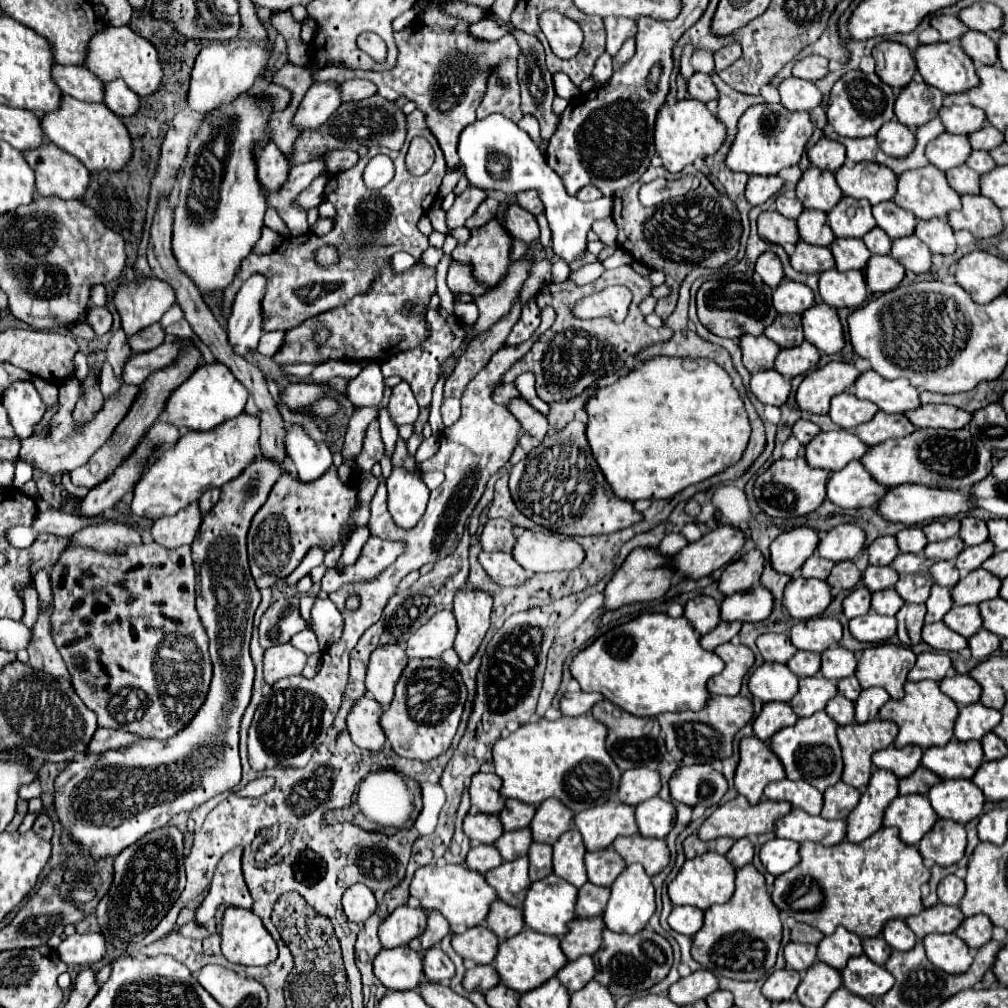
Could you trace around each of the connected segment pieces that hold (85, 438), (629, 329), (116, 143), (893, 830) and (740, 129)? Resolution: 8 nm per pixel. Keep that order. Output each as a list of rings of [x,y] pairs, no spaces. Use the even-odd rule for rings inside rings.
[[[69,377],[69,381],[65,381],[65,385],[59,385],[59,411],[53,415],[53,419],[49,421],[49,425],[43,429],[41,435],[23,439],[19,455],[27,463],[31,463],[35,469],[45,471],[49,475],[73,471],[73,469],[85,465],[87,459],[91,457],[91,453],[95,453],[95,449],[99,449],[111,437],[117,423],[129,411],[137,391],[139,391],[139,387],[131,387],[131,385],[123,383],[119,395],[105,399],[105,407],[99,411],[99,415],[93,421],[89,421],[85,425],[75,425],[75,421],[71,419],[71,409],[75,407],[75,399],[79,399],[79,381],[77,381],[77,377]]]
[[[629,265],[613,269],[613,271],[605,271],[595,283],[591,285],[575,285],[573,281],[563,281],[563,283],[549,283],[545,285],[535,301],[555,307],[557,311],[557,319],[553,323],[553,327],[549,331],[545,331],[531,347],[529,353],[525,353],[525,357],[521,357],[521,361],[517,361],[517,365],[513,365],[513,369],[509,369],[509,373],[505,373],[503,381],[513,381],[517,375],[531,371],[537,377],[537,395],[551,403],[551,401],[559,401],[559,399],[569,399],[575,395],[581,395],[587,387],[593,385],[593,381],[605,377],[605,375],[619,375],[619,371],[623,369],[625,361],[631,359],[639,349],[657,343],[657,341],[667,341],[673,333],[669,329],[653,329],[645,323],[643,315],[639,313],[639,301],[645,299],[651,291],[651,281],[647,277],[641,277],[639,273],[635,273]],[[609,285],[625,285],[629,287],[629,291],[633,293],[633,301],[629,305],[629,315],[623,323],[613,323],[611,319],[577,319],[575,315],[571,315],[571,307],[587,297],[589,293],[599,293]]]
[[[63,95],[57,111],[49,111],[41,117],[43,133],[49,141],[59,145],[63,151],[75,155],[89,171],[97,169],[123,169],[131,157],[131,139],[123,121],[109,111],[103,103],[85,103],[75,97]]]
[[[881,827],[877,833],[873,833],[861,843],[841,841],[835,847],[825,847],[819,843],[805,841],[799,847],[799,857],[801,861],[791,871],[775,879],[771,899],[781,911],[787,911],[791,917],[795,917],[801,923],[813,925],[825,935],[831,935],[839,925],[843,925],[847,931],[859,935],[861,939],[877,937],[885,921],[905,919],[909,915],[917,915],[923,909],[919,887],[925,881],[929,881],[931,873],[925,867],[919,849],[915,845],[905,845],[899,839],[897,827]]]
[[[761,103],[749,107],[737,125],[735,141],[727,153],[725,165],[731,171],[747,175],[777,175],[781,169],[799,163],[805,145],[813,133],[809,113],[789,113],[781,103]]]

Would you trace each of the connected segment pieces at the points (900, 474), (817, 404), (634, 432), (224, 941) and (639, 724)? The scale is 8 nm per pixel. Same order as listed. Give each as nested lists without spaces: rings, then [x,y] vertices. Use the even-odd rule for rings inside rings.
[[[915,429],[913,433],[909,433],[909,437],[871,445],[869,453],[861,457],[861,463],[873,475],[873,479],[881,481],[881,485],[885,487],[901,483],[921,483],[953,491],[969,489],[973,483],[987,477],[993,467],[991,451],[979,437],[973,437],[967,429]]]
[[[831,361],[803,377],[795,401],[805,415],[827,415],[831,397],[851,387],[857,375],[859,371],[853,365]]]
[[[651,357],[649,361],[643,361],[641,367],[629,371],[625,377],[619,377],[613,385],[607,387],[599,387],[593,395],[589,395],[589,399],[585,401],[585,411],[587,411],[587,427],[585,427],[585,435],[587,435],[587,443],[591,447],[591,453],[601,469],[601,473],[605,475],[607,483],[613,487],[613,493],[625,501],[637,501],[637,499],[667,499],[673,497],[675,493],[683,491],[689,485],[695,485],[711,475],[721,473],[723,469],[727,469],[729,465],[733,465],[735,461],[741,459],[747,441],[749,441],[749,419],[743,407],[743,399],[739,397],[739,393],[733,389],[731,385],[731,377],[725,373],[725,369],[709,359],[691,359],[691,357]]]
[[[227,907],[221,919],[221,951],[225,959],[231,963],[241,963],[241,965],[269,965],[271,961],[277,959],[277,945],[273,937],[267,933],[263,927],[261,919],[241,907]]]
[[[603,699],[593,707],[593,717],[597,721],[601,721],[607,727],[607,751],[613,757],[613,761],[617,763],[617,767],[621,771],[633,769],[633,767],[643,767],[649,765],[653,761],[661,761],[663,753],[665,753],[665,741],[659,735],[659,725],[653,717],[633,717],[631,713],[625,713],[623,709],[619,709],[617,705],[613,705],[611,701]]]

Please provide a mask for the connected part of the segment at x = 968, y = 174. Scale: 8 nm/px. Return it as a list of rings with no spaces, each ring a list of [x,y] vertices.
[[[961,165],[957,169],[949,169],[947,173],[949,185],[959,193],[979,193],[979,173],[969,169],[967,165]]]

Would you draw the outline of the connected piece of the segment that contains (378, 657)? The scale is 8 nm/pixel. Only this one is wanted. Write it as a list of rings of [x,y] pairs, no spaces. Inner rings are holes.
[[[381,645],[371,653],[365,687],[381,705],[389,705],[393,699],[393,687],[407,665],[401,645]]]

